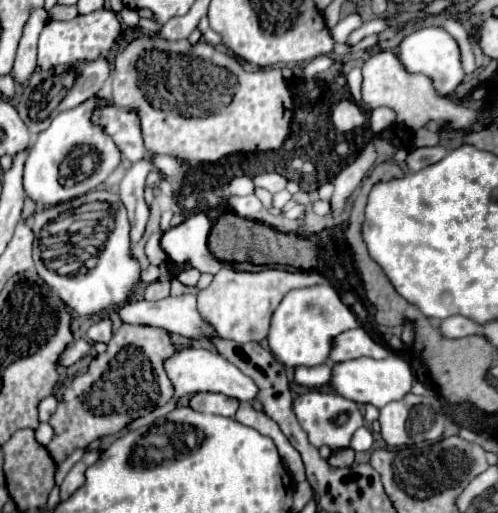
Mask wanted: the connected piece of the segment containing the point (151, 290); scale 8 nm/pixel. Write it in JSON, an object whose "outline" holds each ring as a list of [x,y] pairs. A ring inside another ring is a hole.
{"outline":[[[156,280],[156,282],[146,286],[144,298],[146,300],[160,300],[166,298],[168,294],[170,294],[170,280],[164,280],[164,282]]]}

